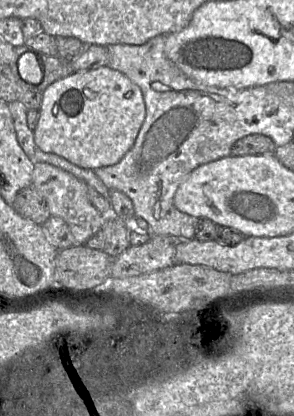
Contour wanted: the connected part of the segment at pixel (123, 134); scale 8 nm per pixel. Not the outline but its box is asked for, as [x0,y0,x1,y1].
[34,66,146,169]

